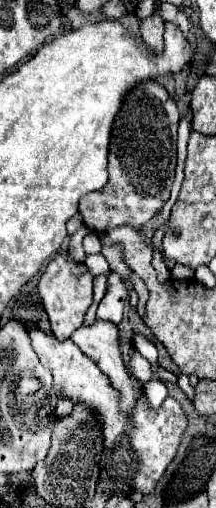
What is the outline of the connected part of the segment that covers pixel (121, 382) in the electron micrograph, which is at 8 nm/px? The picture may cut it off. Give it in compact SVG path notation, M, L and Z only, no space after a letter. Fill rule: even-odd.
M95 321L93 325L89 327L79 327L73 335L71 335L71 341L79 345L79 349L93 361L97 363L97 367L109 377L109 383L119 391L121 394L121 402L119 409L125 413L125 415L131 415L133 407L137 401L138 396L141 393L141 384L127 369L125 369L125 363L123 363L123 353L119 351L119 333L117 333L117 327L109 321Z

